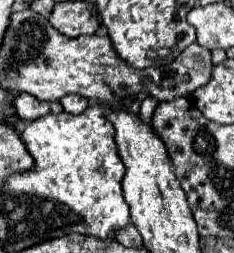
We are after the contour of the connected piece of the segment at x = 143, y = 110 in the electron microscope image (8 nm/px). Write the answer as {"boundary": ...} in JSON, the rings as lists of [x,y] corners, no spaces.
{"boundary":[[[144,96],[142,102],[140,102],[140,116],[142,120],[152,127],[152,114],[154,114],[154,108],[158,106],[158,100],[152,98],[152,96]]]}

